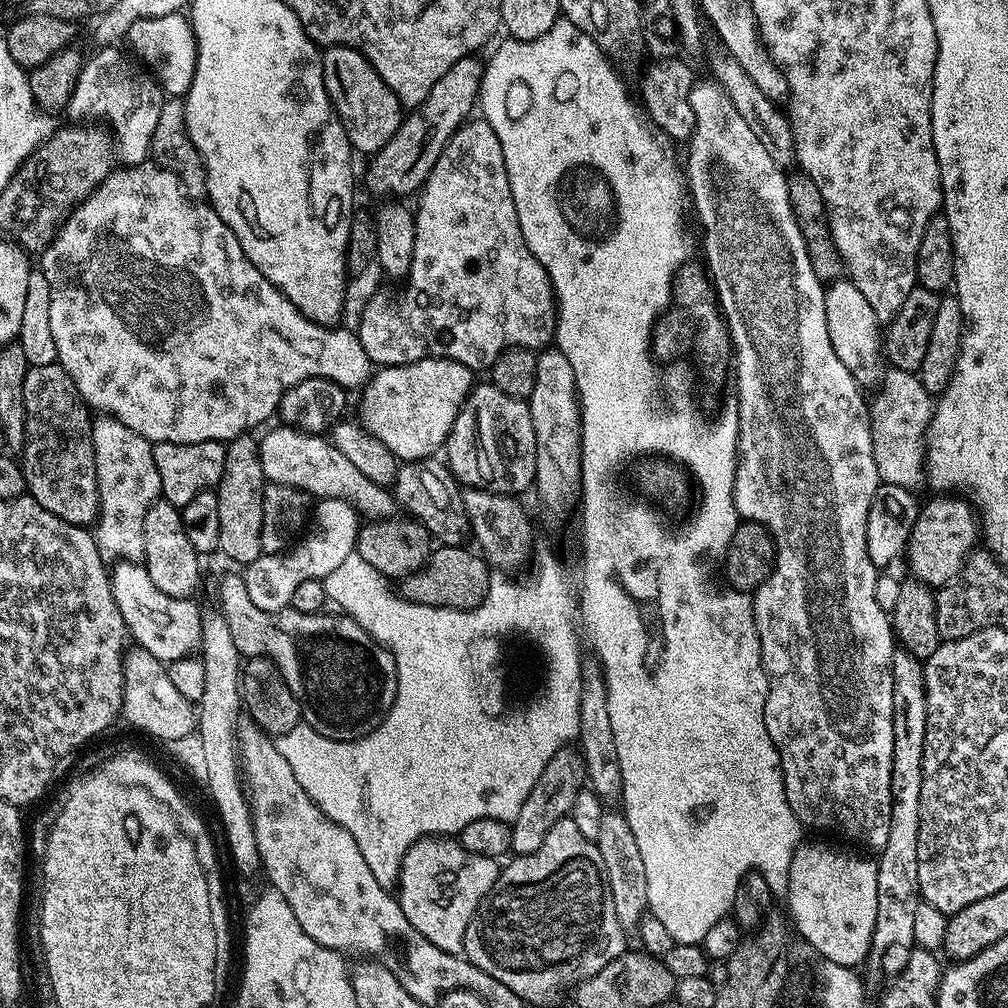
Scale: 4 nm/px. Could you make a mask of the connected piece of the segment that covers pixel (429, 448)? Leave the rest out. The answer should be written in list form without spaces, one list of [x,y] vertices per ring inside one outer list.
[[[427,356],[413,364],[384,366],[364,385],[359,423],[374,434],[400,462],[424,462],[448,443],[454,422],[474,387],[473,369],[443,356]]]

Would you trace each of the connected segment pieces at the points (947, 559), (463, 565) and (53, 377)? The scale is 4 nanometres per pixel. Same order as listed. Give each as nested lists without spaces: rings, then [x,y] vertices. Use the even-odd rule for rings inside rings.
[[[936,494],[931,497],[933,500],[929,502],[927,505],[926,503],[921,507],[920,512],[916,516],[916,521],[912,523],[912,532],[908,536],[906,541],[906,560],[908,556],[908,568],[913,577],[915,579],[921,580],[924,584],[928,585],[929,588],[933,590],[939,590],[944,587],[944,585],[951,582],[954,577],[958,573],[964,569],[964,562],[968,559],[969,554],[973,552],[973,550],[977,547],[978,544],[978,537],[981,535],[982,528],[981,525],[978,523],[978,513],[975,508],[972,507],[971,503],[967,499],[961,498],[961,500],[955,500],[957,497],[952,494]]]
[[[468,546],[437,547],[419,572],[405,576],[399,581],[399,595],[409,600],[411,604],[425,604],[431,608],[476,609],[488,593],[490,565],[483,555],[469,548]]]
[[[58,362],[50,366],[31,366],[26,374],[26,434],[22,467],[26,478],[27,495],[33,496],[50,514],[62,518],[67,524],[92,526],[100,515],[100,495],[96,481],[96,463],[92,445],[92,422],[90,409],[78,394],[78,386],[66,374]]]

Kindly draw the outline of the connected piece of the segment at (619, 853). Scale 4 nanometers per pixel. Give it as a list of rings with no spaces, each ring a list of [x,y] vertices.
[[[605,811],[602,818],[602,831],[596,839],[598,850],[602,854],[604,877],[610,886],[610,898],[614,898],[614,914],[618,914],[618,922],[625,934],[632,934],[639,929],[640,919],[648,912],[648,895],[646,894],[646,866],[642,862],[642,854],[638,850],[638,841],[634,839],[634,830],[630,830],[630,822],[623,811]]]

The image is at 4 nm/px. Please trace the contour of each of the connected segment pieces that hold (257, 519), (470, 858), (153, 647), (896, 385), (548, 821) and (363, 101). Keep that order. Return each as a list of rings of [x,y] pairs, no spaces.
[[[245,434],[227,441],[222,478],[215,489],[218,497],[218,542],[219,551],[224,552],[225,558],[239,566],[254,562],[262,554],[262,502],[265,487],[257,437]]]
[[[426,836],[404,855],[398,899],[414,930],[438,946],[438,950],[460,954],[464,951],[466,926],[470,926],[470,918],[474,918],[478,906],[490,894],[501,871],[501,865],[493,857],[466,850],[459,839]]]
[[[140,562],[117,563],[111,569],[110,583],[112,597],[122,614],[124,625],[128,627],[128,635],[139,647],[165,662],[181,660],[199,649],[202,608],[195,604],[195,599],[183,600],[162,594],[162,590],[150,582],[150,574]]]
[[[889,367],[883,373],[876,397],[871,397],[868,417],[872,427],[874,466],[878,466],[881,481],[894,486],[916,490],[926,480],[924,449],[928,427],[934,411],[933,393],[922,386],[915,372],[903,372]]]
[[[565,746],[555,752],[554,757],[546,764],[546,769],[539,775],[531,794],[523,802],[517,818],[511,821],[511,846],[515,855],[534,853],[542,846],[550,827],[571,813],[574,800],[585,787],[586,779],[584,758],[577,749]]]
[[[332,46],[323,53],[324,57],[324,89],[332,103],[332,109],[342,122],[348,135],[348,142],[357,153],[375,154],[394,138],[400,128],[400,122],[406,112],[400,99],[382,82],[378,70],[358,48],[341,48]]]

